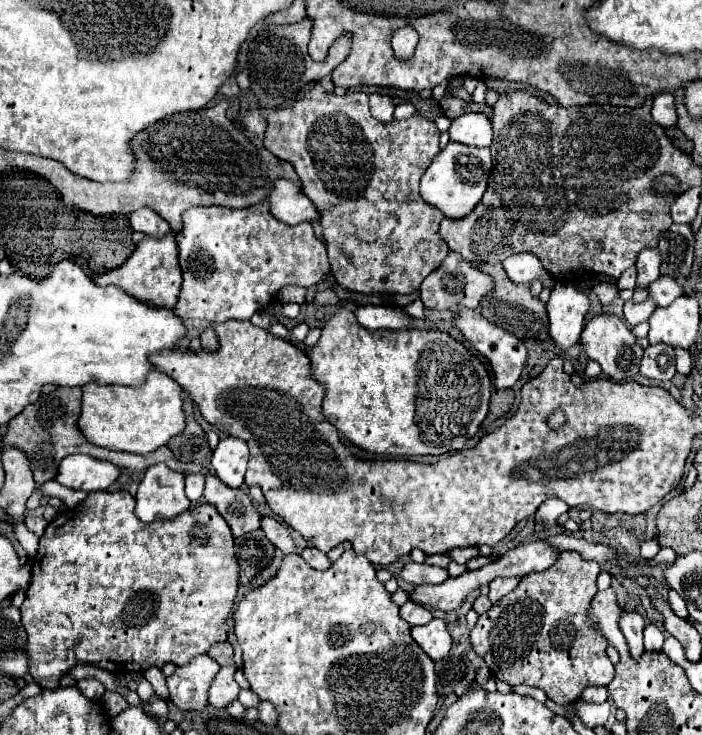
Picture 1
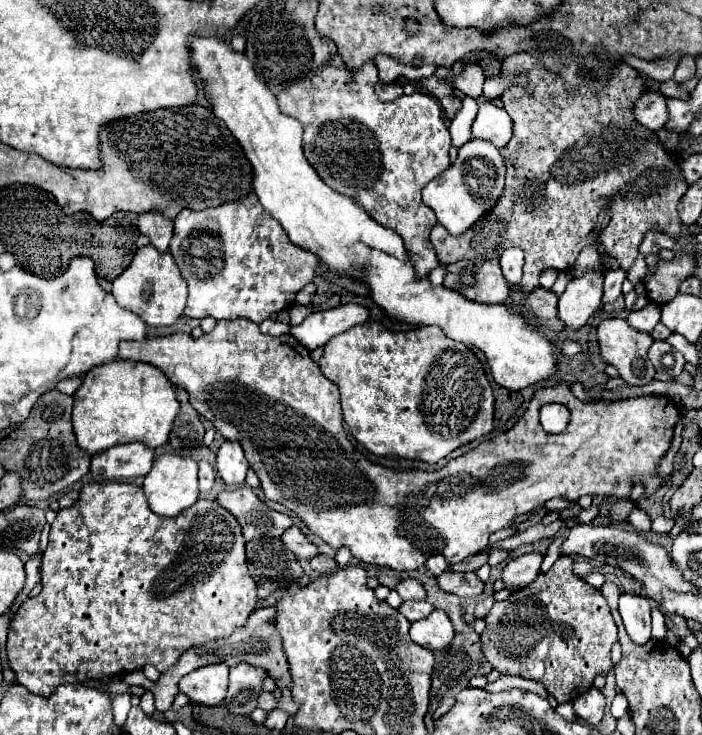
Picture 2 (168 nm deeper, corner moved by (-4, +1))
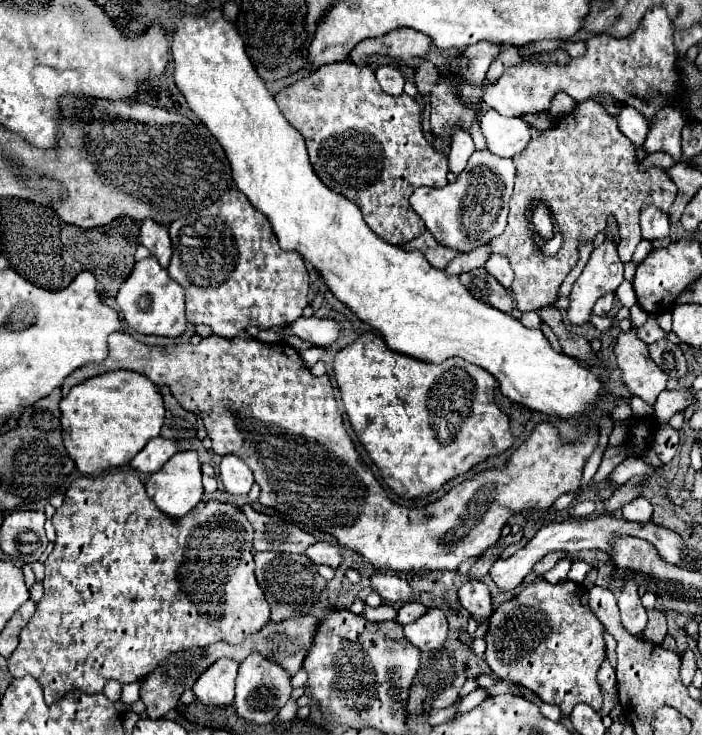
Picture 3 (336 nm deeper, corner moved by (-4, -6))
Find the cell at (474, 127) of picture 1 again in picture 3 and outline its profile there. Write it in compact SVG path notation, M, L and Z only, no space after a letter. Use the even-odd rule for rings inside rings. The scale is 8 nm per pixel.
M485 110L479 120L489 150L501 158L513 158L531 140L531 124L519 116L505 118L495 110Z

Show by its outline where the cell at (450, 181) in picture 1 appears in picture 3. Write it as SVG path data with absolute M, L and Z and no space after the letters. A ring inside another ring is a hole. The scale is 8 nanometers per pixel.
M475 152L467 168L457 176L453 184L443 188L417 188L409 202L411 208L419 214L425 228L437 238L439 244L453 248L457 252L471 252L477 246L491 242L491 238L499 236L507 226L509 198L513 194L515 182L515 162L513 158L499 158L485 152Z

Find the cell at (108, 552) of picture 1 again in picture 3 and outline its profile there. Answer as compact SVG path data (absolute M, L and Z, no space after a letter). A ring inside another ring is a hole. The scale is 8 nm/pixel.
M107 472L107 474L95 474L95 476L79 476L71 482L65 494L63 506L55 512L53 516L53 526L57 532L55 548L51 556L45 560L45 594L41 602L37 604L37 610L29 624L21 630L19 636L19 646L7 660L7 668L13 678L23 678L25 674L33 676L35 680L41 682L45 690L45 702L51 704L59 700L65 694L71 694L75 690L81 690L85 694L97 694L103 692L103 686L107 680L117 680L121 684L131 684L139 682L145 678L155 666L167 658L169 654L189 650L189 648L205 648L211 646L219 640L229 642L229 644L239 644L245 640L245 636L261 630L269 620L271 620L271 610L269 602L265 600L263 590L257 584L255 578L255 550L253 550L253 534L251 534L251 524L247 522L245 514L241 512L239 506L229 504L229 502L219 502L219 500L209 500L209 502L199 502L189 514L183 518L167 518L145 494L145 486L139 480L137 472Z

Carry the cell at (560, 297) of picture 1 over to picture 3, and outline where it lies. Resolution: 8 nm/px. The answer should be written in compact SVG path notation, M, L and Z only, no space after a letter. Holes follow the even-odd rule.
M605 240L601 246L593 248L589 262L573 284L573 290L569 294L571 306L567 310L571 324L585 324L597 298L605 296L607 292L615 292L621 282L623 262L617 256L617 246L611 240Z

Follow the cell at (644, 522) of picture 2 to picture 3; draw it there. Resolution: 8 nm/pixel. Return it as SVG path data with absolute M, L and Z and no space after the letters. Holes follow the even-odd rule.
M635 498L633 502L629 502L629 504L625 504L623 508L621 508L621 512L623 512L623 518L627 518L627 520L635 520L635 522L649 522L651 520L651 516L653 516L653 506L651 506L651 502L647 500L647 498Z

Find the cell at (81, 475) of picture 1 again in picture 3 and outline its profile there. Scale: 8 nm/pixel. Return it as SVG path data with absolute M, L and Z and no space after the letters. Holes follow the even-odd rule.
M153 438L133 460L131 460L131 468L141 472L141 474L153 474L157 472L175 452L179 450L175 440L167 440L167 438Z

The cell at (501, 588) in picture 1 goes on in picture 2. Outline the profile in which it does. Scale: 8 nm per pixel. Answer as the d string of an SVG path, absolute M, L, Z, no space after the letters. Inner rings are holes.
M527 553L507 563L507 567L501 573L501 579L505 583L505 589L523 589L527 587L539 573L543 555L539 553Z

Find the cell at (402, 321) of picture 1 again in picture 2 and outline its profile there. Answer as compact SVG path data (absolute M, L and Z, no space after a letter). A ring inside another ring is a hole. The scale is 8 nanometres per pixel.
M347 303L333 309L311 313L301 325L291 327L291 335L309 351L325 345L333 335L339 335L359 323L369 321L369 311L363 305Z

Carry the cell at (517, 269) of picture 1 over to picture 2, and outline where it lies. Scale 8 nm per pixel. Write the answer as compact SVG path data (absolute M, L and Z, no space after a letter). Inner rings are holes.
M509 247L501 259L499 265L503 269L503 275L507 279L507 283L519 283L519 279L523 277L523 251L519 251L517 247Z

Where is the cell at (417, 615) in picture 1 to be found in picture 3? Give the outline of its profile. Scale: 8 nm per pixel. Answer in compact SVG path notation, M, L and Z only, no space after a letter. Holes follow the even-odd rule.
M405 602L399 612L397 612L397 622L399 624L409 624L409 622L415 622L419 616L423 616L427 612L427 608L421 604L421 602Z

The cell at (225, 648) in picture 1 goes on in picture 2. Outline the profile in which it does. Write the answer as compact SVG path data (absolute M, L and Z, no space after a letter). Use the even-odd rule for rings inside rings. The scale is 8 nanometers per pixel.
M259 607L259 609L255 609L255 611L249 615L247 623L245 623L243 627L235 629L229 637L215 639L215 641L209 641L209 643L203 643L203 645L197 645L197 647L187 649L187 651L179 657L179 661L177 661L177 665L175 665L175 667L171 667L169 671L161 673L161 677L159 677L159 681L157 681L157 683L151 683L151 681L143 675L143 671L127 673L123 679L125 679L129 685L143 685L145 689L153 691L157 711L169 711L169 709L171 709L171 701L173 701L173 697L179 693L177 683L179 683L179 679L181 679L183 675L187 675L189 671L199 669L199 667L203 667L203 665L211 665L211 663L225 663L225 665L233 667L233 665L237 665L237 663L245 661L245 663L249 663L249 665L263 667L263 669L265 669L265 671L267 671L273 679L277 679L277 677L279 677L279 679L281 679L281 683L283 683L283 693L287 695L287 693L289 693L287 661L285 661L283 649L279 647L279 643L281 643L281 641L279 641L277 633L275 633L275 627L273 627L273 617L275 617L275 609L273 609L273 607Z

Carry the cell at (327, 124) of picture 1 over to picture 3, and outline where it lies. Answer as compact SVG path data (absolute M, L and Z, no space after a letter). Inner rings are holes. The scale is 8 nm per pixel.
M339 62L323 66L311 76L281 88L275 94L275 102L287 122L303 134L315 174L327 188L355 202L361 208L367 226L379 238L399 246L417 238L425 230L421 218L409 206L409 196L419 186L447 184L447 156L437 152L433 144L427 142L421 130L421 106L415 98L407 94L389 96L381 90L375 80L375 72L369 66L357 68L351 62Z

